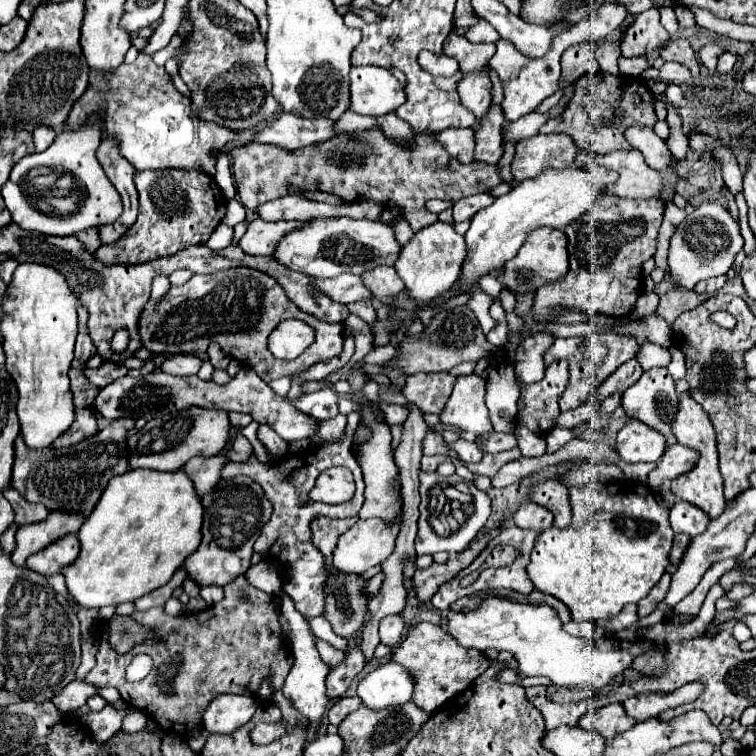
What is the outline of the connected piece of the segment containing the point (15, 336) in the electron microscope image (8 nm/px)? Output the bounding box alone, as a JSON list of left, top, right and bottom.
[1,264,77,450]

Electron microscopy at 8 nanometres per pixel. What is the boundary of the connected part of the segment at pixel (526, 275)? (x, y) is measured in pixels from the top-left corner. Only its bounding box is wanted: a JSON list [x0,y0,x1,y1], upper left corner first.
[503,228,569,292]

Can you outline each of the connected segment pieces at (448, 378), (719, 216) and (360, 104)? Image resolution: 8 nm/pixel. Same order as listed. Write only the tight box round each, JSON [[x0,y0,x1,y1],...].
[[403,362,477,414],[669,200,743,290],[351,68,405,116]]

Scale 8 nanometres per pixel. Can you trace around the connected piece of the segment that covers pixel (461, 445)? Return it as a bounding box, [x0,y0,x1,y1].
[451,438,483,463]

